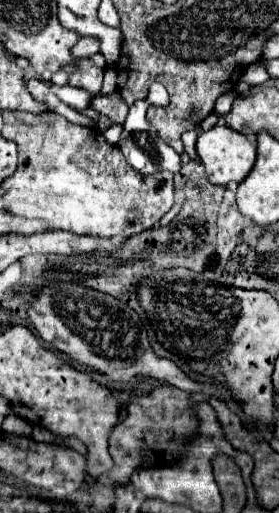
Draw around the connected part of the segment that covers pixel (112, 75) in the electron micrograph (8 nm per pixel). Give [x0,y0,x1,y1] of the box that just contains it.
[101,68,118,94]

